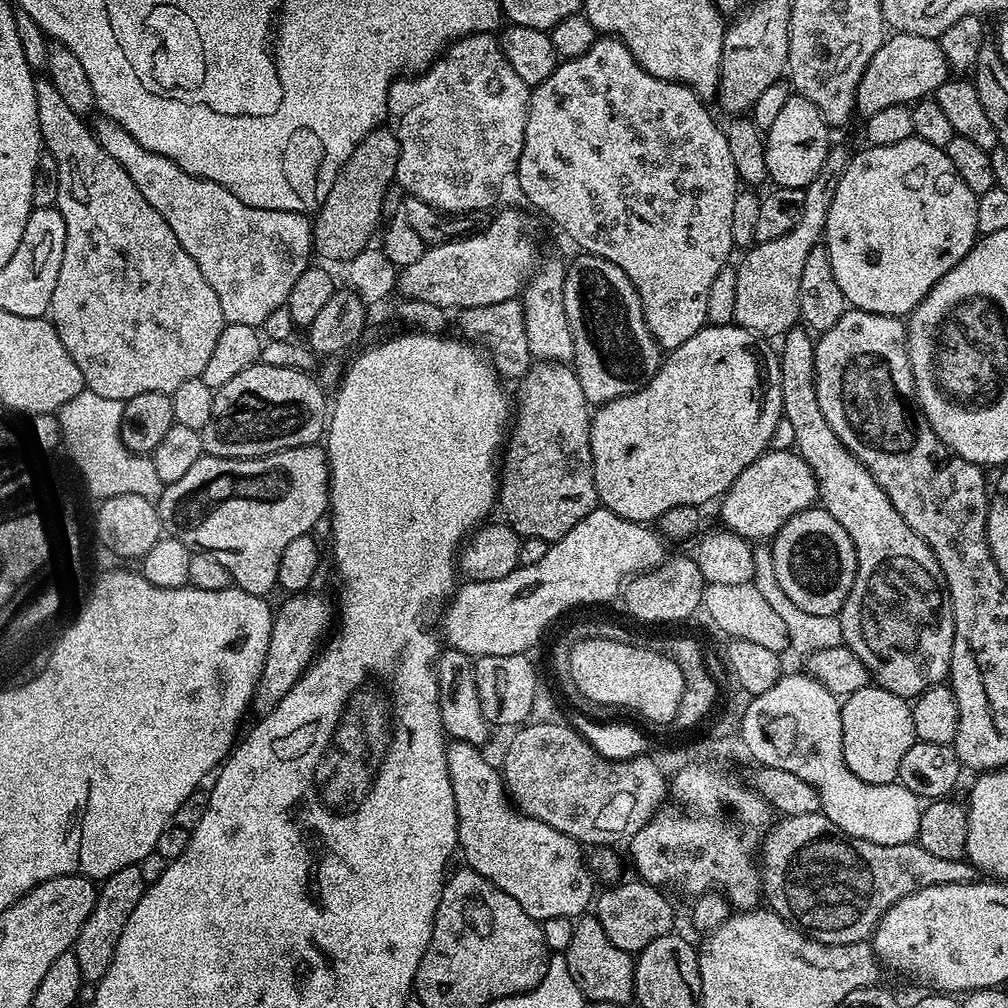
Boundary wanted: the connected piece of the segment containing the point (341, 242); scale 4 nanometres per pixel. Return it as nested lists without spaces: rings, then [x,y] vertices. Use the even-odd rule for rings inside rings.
[[[377,126],[354,146],[342,166],[330,194],[321,202],[312,224],[312,243],[328,260],[353,260],[373,243],[376,227],[381,227],[382,198],[396,179],[400,143],[391,127]]]

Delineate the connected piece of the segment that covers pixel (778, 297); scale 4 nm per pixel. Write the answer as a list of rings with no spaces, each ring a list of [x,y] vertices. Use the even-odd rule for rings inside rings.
[[[829,147],[828,157],[820,173],[804,189],[804,202],[798,222],[782,238],[774,238],[774,242],[762,242],[747,249],[743,253],[744,261],[735,265],[738,278],[738,294],[734,298],[735,323],[742,328],[749,328],[761,338],[767,336],[783,337],[784,333],[797,327],[800,320],[800,299],[798,298],[798,285],[802,283],[802,270],[806,266],[806,257],[810,250],[821,243],[826,226],[826,218],[830,214],[830,202],[834,202],[834,190],[838,190],[840,175],[846,170],[850,159],[850,152],[844,148]]]

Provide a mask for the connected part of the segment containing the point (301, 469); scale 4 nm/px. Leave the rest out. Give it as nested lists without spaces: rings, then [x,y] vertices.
[[[315,443],[298,446],[297,448],[287,448],[281,452],[271,452],[268,456],[241,458],[239,456],[210,456],[205,454],[198,458],[198,462],[194,462],[194,466],[190,466],[190,470],[186,470],[186,474],[182,474],[182,478],[178,478],[178,482],[165,487],[158,501],[158,511],[161,525],[171,535],[177,536],[187,548],[191,548],[197,552],[214,554],[214,558],[218,558],[218,562],[222,562],[222,566],[226,566],[226,570],[230,570],[232,582],[235,587],[241,588],[242,591],[249,592],[255,596],[267,597],[269,595],[268,591],[271,588],[275,589],[277,587],[278,562],[282,562],[282,553],[286,551],[286,546],[290,546],[290,542],[294,542],[294,538],[302,538],[303,536],[309,535],[313,531],[312,527],[323,516],[325,519],[326,513],[329,511],[327,451],[319,443]]]

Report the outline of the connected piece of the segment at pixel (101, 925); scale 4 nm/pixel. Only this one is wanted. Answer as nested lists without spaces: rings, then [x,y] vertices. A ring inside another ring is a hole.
[[[131,864],[104,877],[96,893],[94,910],[90,910],[90,918],[86,918],[74,945],[78,970],[85,982],[99,982],[106,970],[110,970],[114,950],[118,950],[118,938],[122,938],[122,930],[126,922],[130,922],[130,914],[134,914],[134,906],[138,906],[145,887],[146,881],[142,878],[139,864]]]

